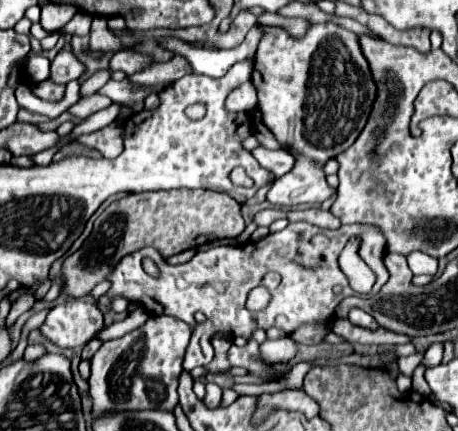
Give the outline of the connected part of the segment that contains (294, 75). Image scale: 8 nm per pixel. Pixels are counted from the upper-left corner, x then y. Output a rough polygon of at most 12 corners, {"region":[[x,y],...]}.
{"region":[[331,21],[259,25],[257,109],[295,167],[267,201],[323,203],[377,87]]}

